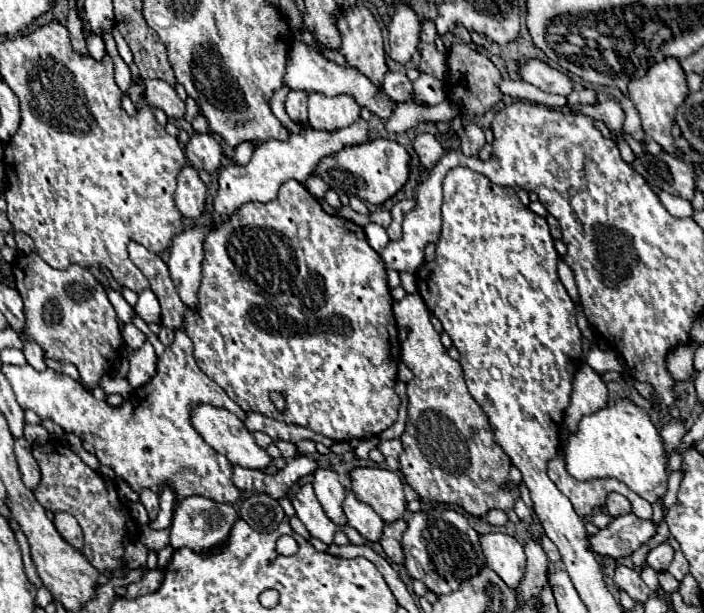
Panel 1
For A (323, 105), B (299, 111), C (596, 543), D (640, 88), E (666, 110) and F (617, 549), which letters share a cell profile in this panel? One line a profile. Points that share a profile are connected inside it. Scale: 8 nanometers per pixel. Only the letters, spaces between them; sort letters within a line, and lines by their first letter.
A
B
C F
D E

